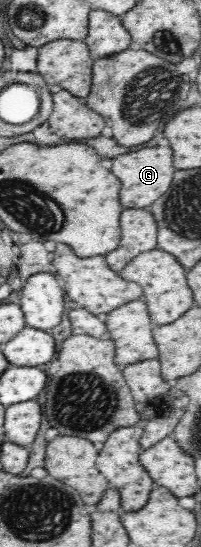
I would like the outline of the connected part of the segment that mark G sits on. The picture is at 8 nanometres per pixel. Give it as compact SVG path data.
M155 146L155 148L143 148L137 152L129 152L123 156L117 156L113 160L113 174L121 180L121 204L125 208L145 208L151 206L159 196L163 196L173 178L173 158L171 158L171 148Z

